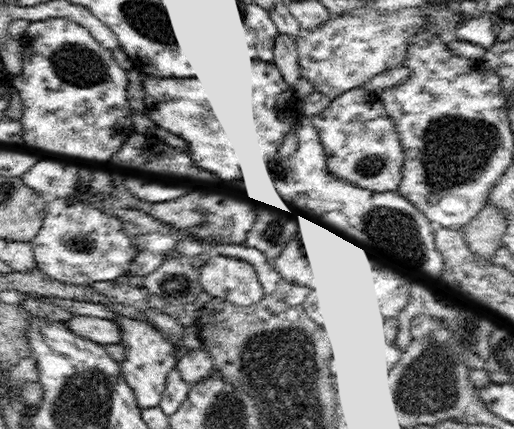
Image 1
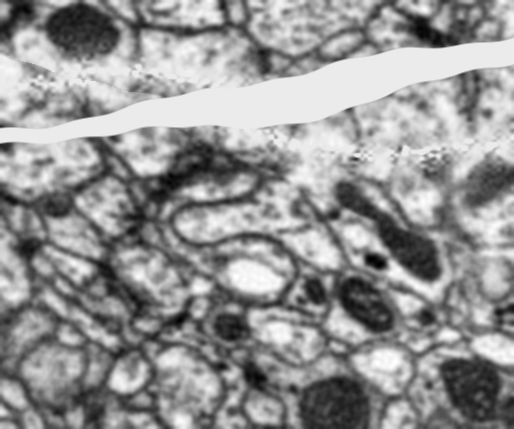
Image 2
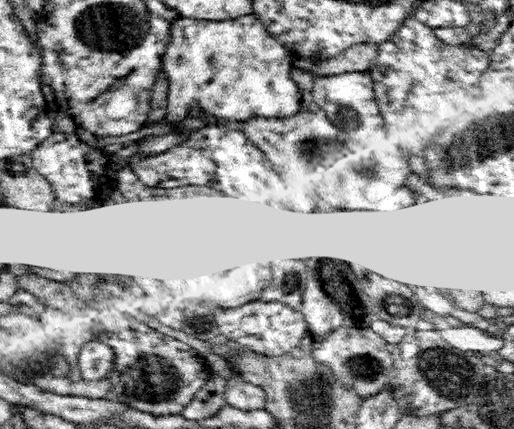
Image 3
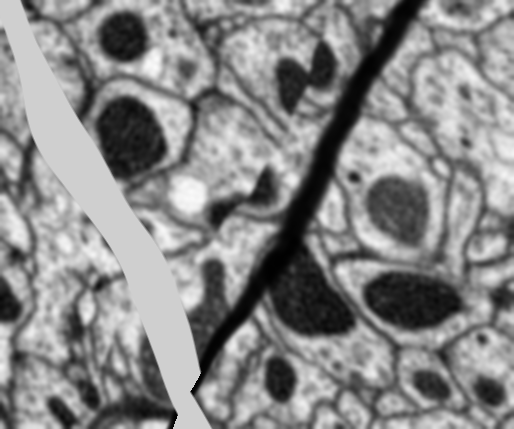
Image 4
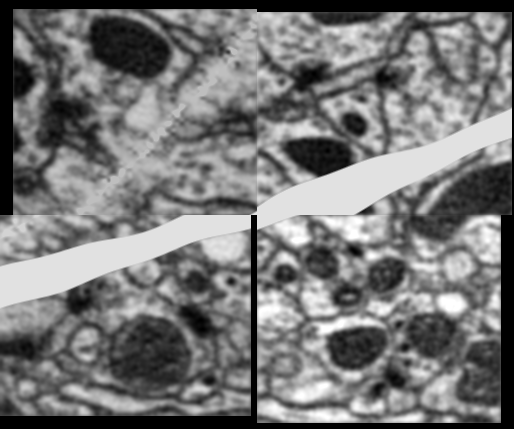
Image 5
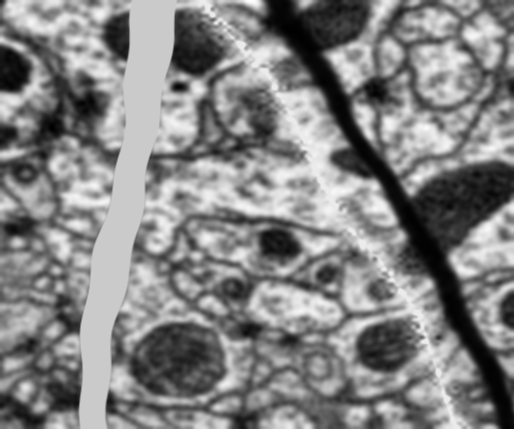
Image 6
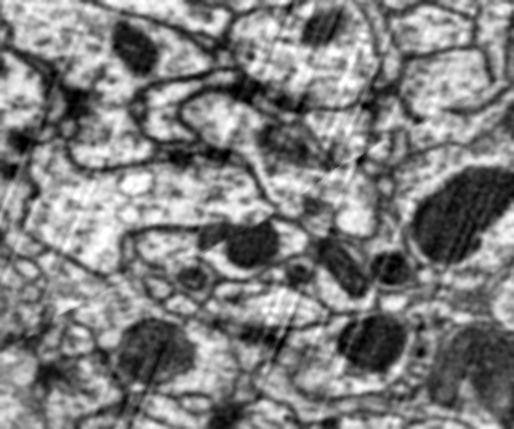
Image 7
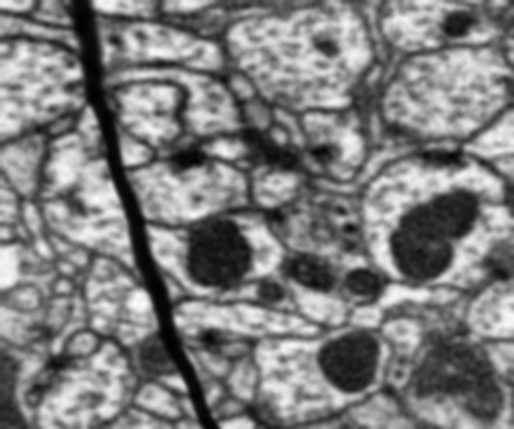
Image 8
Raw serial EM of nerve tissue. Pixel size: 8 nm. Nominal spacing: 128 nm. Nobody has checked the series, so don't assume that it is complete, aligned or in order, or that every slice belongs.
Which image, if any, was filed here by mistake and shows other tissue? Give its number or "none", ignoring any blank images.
4

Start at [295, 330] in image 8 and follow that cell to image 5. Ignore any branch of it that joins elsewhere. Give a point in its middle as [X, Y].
[263, 311]

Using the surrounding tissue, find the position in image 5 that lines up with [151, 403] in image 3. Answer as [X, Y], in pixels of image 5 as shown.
[149, 384]

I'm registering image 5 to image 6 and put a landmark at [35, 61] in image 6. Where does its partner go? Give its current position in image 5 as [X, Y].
[36, 62]

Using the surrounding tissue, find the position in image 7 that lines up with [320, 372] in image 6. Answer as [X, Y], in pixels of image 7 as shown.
[301, 364]

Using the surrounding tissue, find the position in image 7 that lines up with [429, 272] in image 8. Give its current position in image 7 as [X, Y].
[452, 262]

